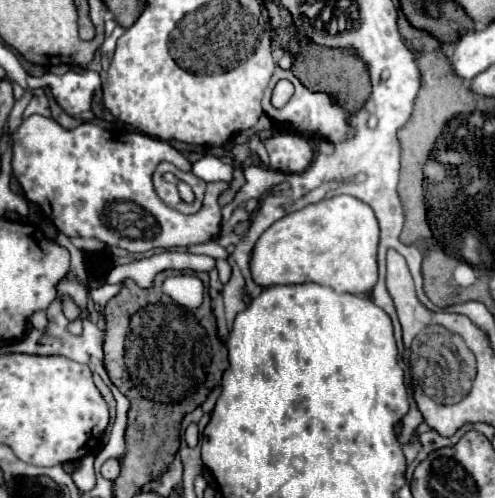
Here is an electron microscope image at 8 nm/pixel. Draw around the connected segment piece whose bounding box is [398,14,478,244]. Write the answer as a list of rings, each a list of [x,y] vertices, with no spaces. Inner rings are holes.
[[[400,14],[398,16],[398,26],[400,26],[400,36],[404,38],[404,44],[416,54],[416,62],[422,74],[422,86],[420,92],[416,96],[414,102],[414,112],[410,116],[410,120],[398,130],[398,140],[400,140],[400,148],[402,148],[402,170],[400,170],[400,182],[398,182],[398,194],[404,206],[404,228],[402,228],[402,242],[404,244],[414,244],[418,242],[418,234],[432,234],[426,222],[426,206],[424,206],[424,194],[422,194],[422,166],[428,160],[428,154],[436,142],[436,138],[440,136],[440,128],[454,118],[460,112],[470,112],[476,108],[476,94],[470,92],[462,80],[458,80],[458,76],[454,76],[450,62],[446,60],[446,56],[442,54],[440,42],[436,38],[432,38],[428,32],[416,30],[408,24],[408,20]]]

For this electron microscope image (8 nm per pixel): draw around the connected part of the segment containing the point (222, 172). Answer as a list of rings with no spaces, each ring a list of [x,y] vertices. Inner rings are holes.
[[[204,156],[192,164],[192,174],[202,178],[204,182],[230,182],[232,180],[232,166],[224,164],[216,156]]]

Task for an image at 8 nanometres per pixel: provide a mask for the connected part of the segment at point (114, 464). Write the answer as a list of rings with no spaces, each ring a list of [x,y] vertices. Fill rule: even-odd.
[[[112,458],[112,460],[104,462],[104,466],[102,466],[102,476],[104,476],[106,480],[116,480],[118,474],[120,474],[120,462],[118,462],[118,460]]]

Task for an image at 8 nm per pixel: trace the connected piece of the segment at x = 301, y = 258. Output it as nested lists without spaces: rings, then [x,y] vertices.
[[[334,196],[274,222],[254,244],[250,272],[258,286],[316,282],[336,292],[368,294],[378,280],[378,222],[372,208],[352,196]]]

